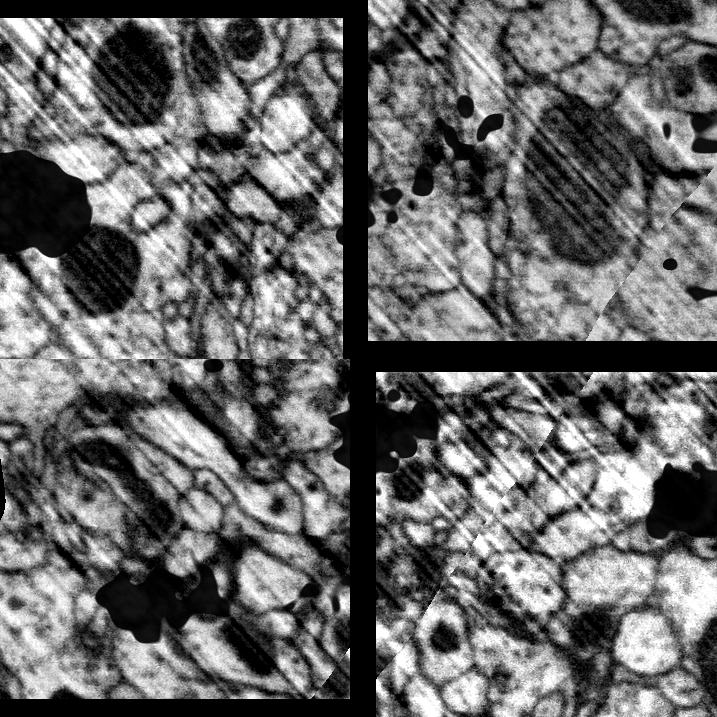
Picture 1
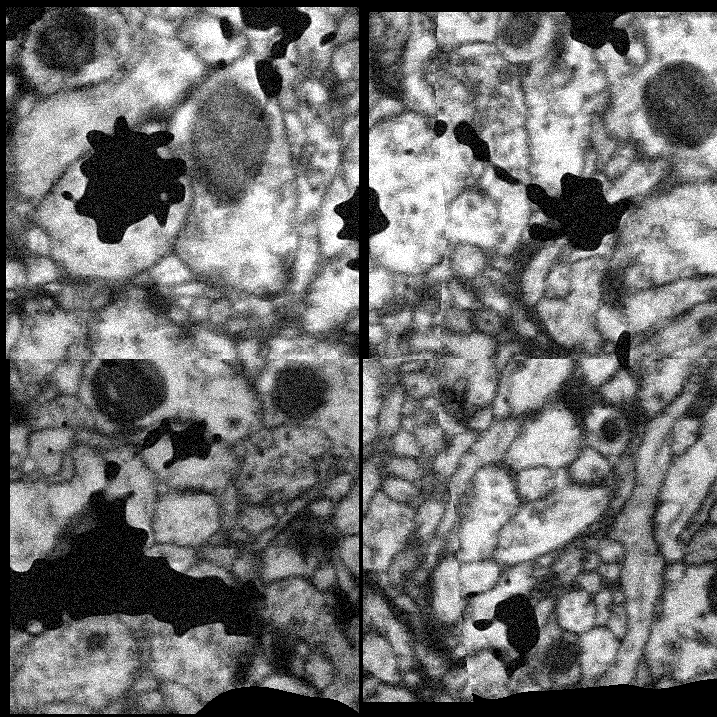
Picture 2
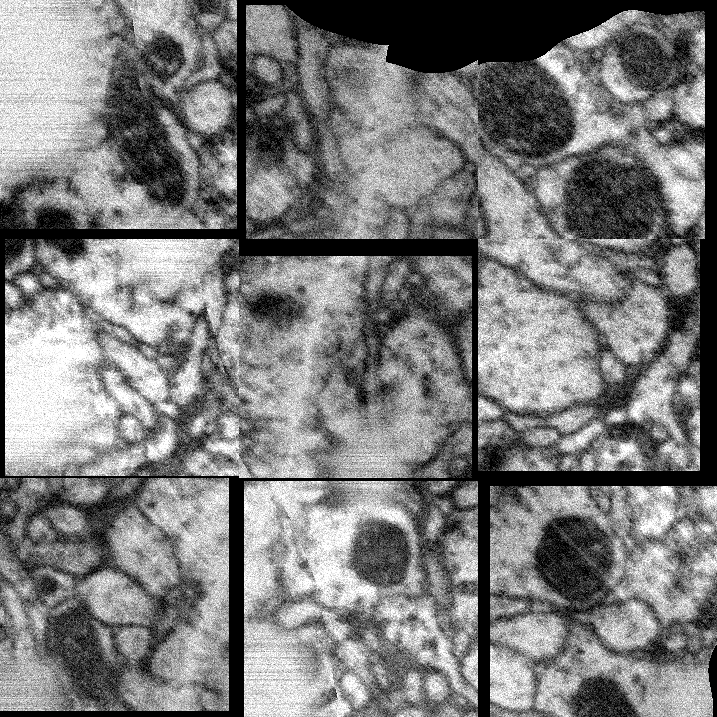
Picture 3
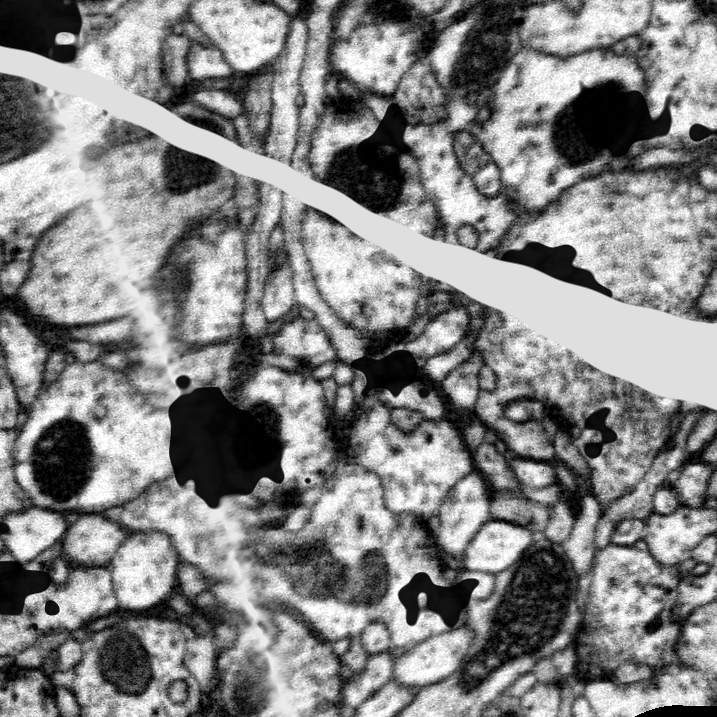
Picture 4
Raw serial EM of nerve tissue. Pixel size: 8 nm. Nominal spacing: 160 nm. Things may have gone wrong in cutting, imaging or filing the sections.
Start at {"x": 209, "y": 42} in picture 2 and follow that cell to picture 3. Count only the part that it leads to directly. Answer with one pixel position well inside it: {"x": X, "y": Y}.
{"x": 447, "y": 204}

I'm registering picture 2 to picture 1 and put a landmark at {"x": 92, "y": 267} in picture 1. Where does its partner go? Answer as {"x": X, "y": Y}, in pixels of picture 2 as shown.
{"x": 688, "y": 103}

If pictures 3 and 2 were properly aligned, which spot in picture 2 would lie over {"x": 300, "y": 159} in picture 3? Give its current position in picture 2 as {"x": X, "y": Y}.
{"x": 396, "y": 33}

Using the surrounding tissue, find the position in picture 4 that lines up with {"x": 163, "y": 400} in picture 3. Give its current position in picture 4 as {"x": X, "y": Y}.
{"x": 463, "y": 343}

